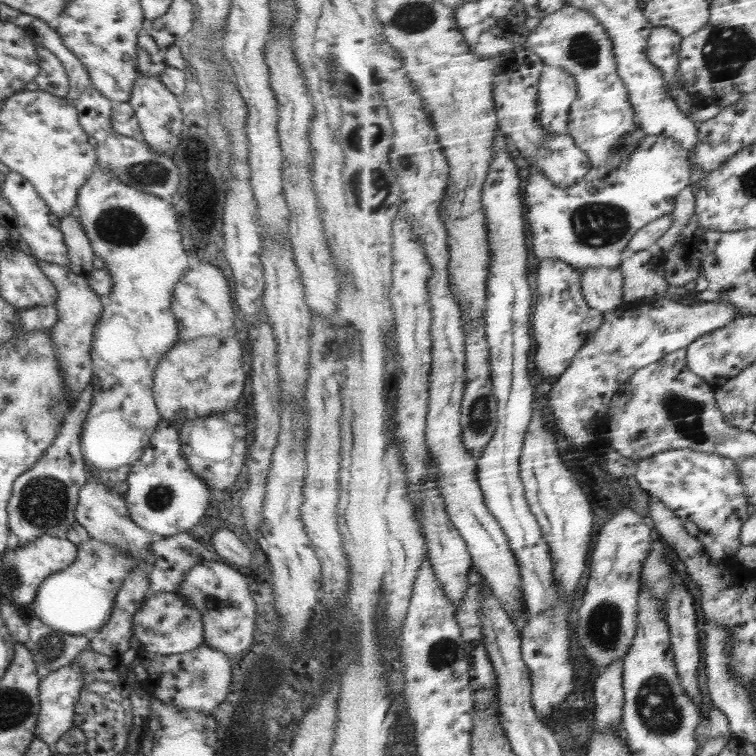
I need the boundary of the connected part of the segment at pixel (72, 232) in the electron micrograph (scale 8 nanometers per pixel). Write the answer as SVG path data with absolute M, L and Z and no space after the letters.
M74 211L60 218L60 228L68 249L67 269L77 275L86 275L93 270L95 254L90 241Z

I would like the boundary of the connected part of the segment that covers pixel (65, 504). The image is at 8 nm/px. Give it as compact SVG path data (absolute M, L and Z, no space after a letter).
M91 382L76 398L71 410L64 415L63 423L50 448L45 450L33 468L20 474L13 482L6 512L9 530L18 536L20 546L46 534L66 538L67 531L76 523L75 508L78 504L78 493L91 474L86 469L81 452L81 434L94 391L95 384Z

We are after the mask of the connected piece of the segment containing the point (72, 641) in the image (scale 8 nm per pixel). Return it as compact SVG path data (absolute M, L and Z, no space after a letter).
M32 616L27 625L29 637L25 646L32 653L40 680L64 665L71 664L84 649L89 648L90 635L60 632Z

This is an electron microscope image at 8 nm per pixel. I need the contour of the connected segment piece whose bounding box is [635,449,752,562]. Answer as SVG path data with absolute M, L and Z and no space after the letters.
M674 449L652 456L648 459L640 460L639 470L635 477L642 489L656 497L668 507L673 508L677 516L686 522L695 523L700 534L698 538L707 546L707 554L715 562L727 562L728 558L737 556L742 542L742 526L751 518L752 500L748 497L748 488L744 486L744 477L740 473L740 466L736 465L736 460L731 457L724 457L722 454L702 453L689 449Z

